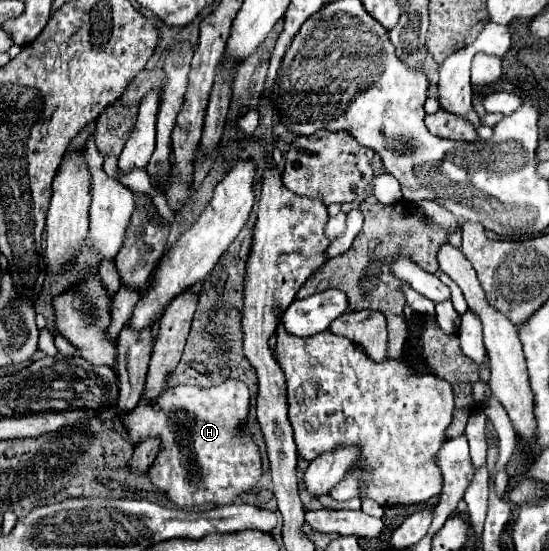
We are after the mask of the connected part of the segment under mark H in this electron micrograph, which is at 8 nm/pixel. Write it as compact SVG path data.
M226 379L222 385L210 389L188 385L166 389L152 405L140 401L122 423L130 431L134 445L148 437L162 439L162 451L150 465L150 479L154 487L166 493L176 505L230 505L242 491L254 489L262 473L256 443L250 435L238 431L246 421L248 407L248 387L242 381Z

